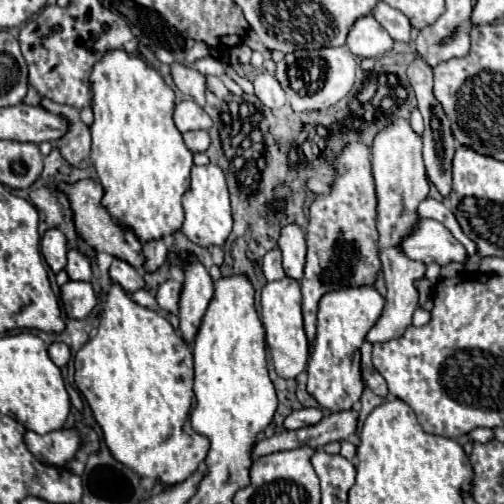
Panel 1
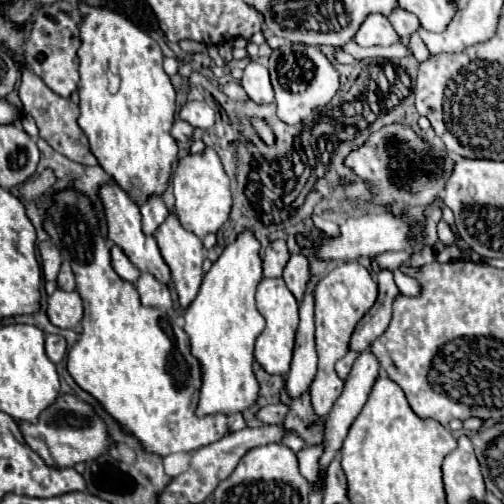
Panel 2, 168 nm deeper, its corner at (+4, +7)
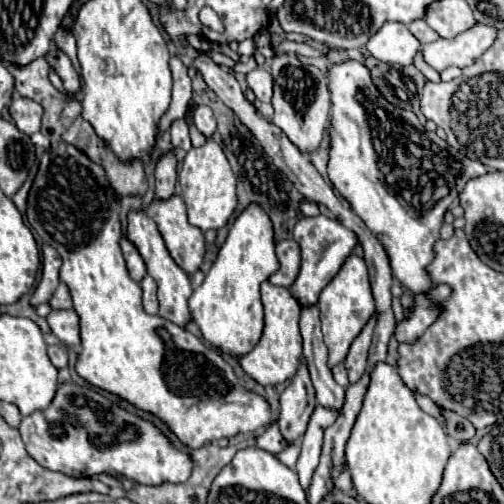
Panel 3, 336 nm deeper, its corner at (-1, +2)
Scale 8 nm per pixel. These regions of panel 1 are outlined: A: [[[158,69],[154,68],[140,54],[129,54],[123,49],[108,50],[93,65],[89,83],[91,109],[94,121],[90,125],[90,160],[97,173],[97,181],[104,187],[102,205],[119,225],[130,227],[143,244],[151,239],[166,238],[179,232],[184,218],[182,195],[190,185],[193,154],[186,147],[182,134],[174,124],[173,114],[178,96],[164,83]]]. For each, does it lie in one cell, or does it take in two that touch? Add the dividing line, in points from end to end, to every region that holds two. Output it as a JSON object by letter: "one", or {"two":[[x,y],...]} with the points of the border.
{"A":"one"}

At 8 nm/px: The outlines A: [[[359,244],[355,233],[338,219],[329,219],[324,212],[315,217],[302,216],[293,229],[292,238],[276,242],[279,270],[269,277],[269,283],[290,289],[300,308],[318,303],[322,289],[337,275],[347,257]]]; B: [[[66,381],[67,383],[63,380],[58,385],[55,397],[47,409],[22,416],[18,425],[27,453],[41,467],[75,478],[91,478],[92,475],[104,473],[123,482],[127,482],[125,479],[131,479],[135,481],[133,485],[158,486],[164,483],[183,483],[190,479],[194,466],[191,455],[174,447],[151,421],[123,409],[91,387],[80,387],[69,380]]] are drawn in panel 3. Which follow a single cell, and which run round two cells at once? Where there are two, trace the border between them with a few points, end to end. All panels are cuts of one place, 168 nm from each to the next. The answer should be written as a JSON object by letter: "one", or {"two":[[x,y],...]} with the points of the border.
{"A":{"two":[[291,238],[299,246],[300,265],[290,288]]},"B":"one"}

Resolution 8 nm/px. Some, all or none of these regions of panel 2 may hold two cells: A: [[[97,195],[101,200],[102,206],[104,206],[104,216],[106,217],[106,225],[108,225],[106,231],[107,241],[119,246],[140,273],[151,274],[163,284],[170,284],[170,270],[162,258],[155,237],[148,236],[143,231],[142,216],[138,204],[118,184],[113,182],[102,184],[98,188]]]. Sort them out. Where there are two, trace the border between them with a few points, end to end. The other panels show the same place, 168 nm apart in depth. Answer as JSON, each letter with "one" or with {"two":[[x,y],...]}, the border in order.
{"A":"one"}

